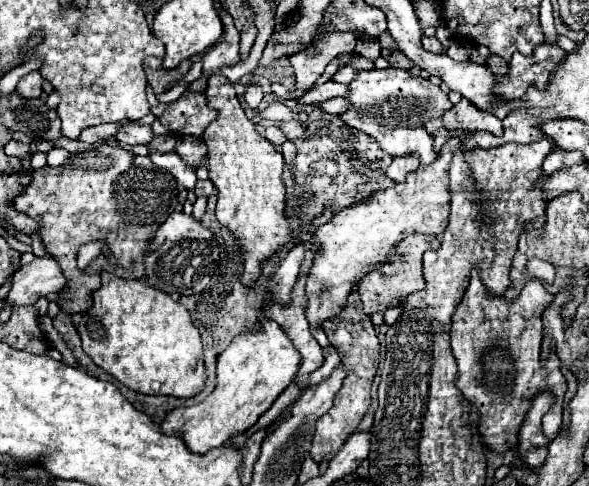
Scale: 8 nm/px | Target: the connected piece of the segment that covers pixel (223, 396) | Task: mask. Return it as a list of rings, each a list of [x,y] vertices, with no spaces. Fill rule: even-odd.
[[[271,320],[255,322],[251,330],[237,336],[217,360],[217,386],[199,406],[175,408],[161,424],[161,432],[177,434],[193,454],[205,454],[223,446],[237,434],[251,428],[265,414],[277,396],[293,382],[299,370],[299,352],[287,334]]]

